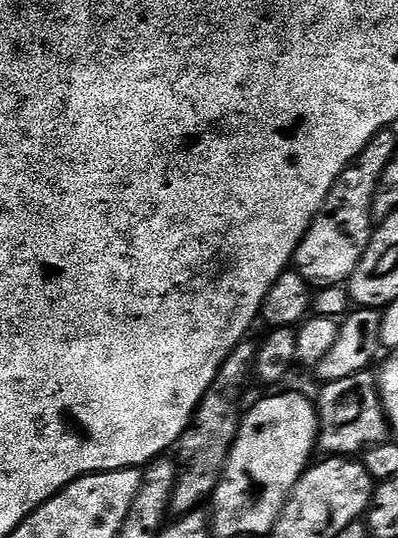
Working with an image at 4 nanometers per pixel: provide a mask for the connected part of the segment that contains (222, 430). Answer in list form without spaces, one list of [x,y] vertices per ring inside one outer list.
[[[243,342],[235,348],[234,352],[222,364],[222,369],[214,379],[214,385],[206,392],[206,397],[198,404],[190,425],[182,432],[176,445],[176,463],[178,465],[178,477],[176,478],[176,490],[170,499],[170,510],[175,517],[187,516],[189,512],[197,512],[203,507],[202,503],[213,497],[218,483],[226,469],[226,463],[230,457],[230,448],[234,445],[234,439],[238,436],[240,423],[240,408],[234,399],[238,396],[238,388],[246,384],[246,379],[251,379],[255,345]]]

